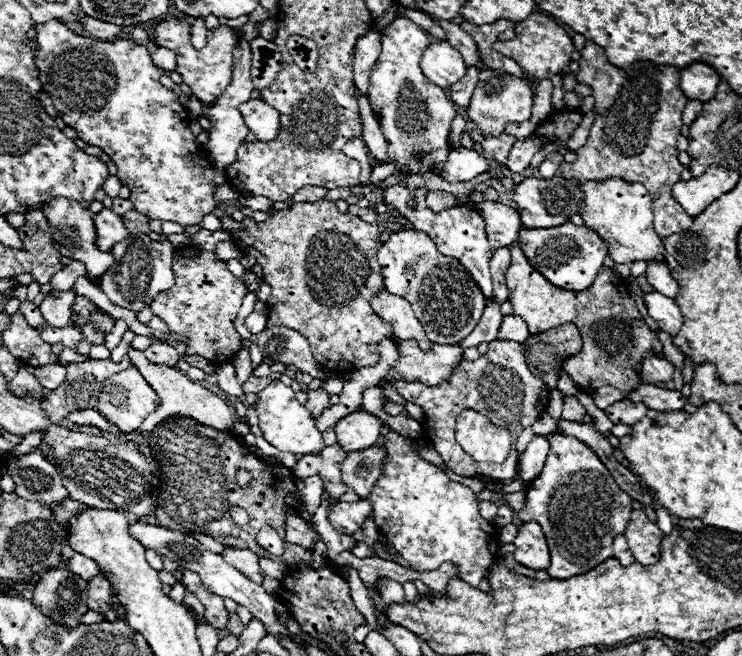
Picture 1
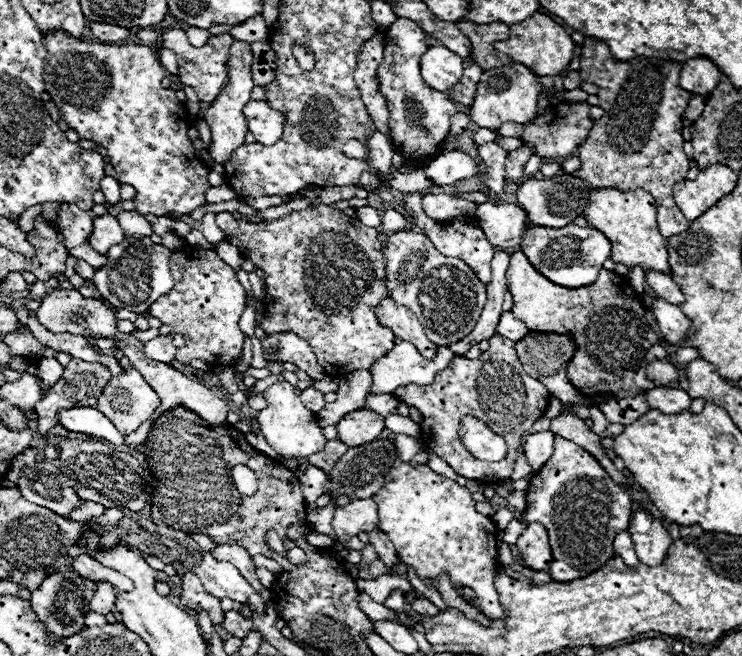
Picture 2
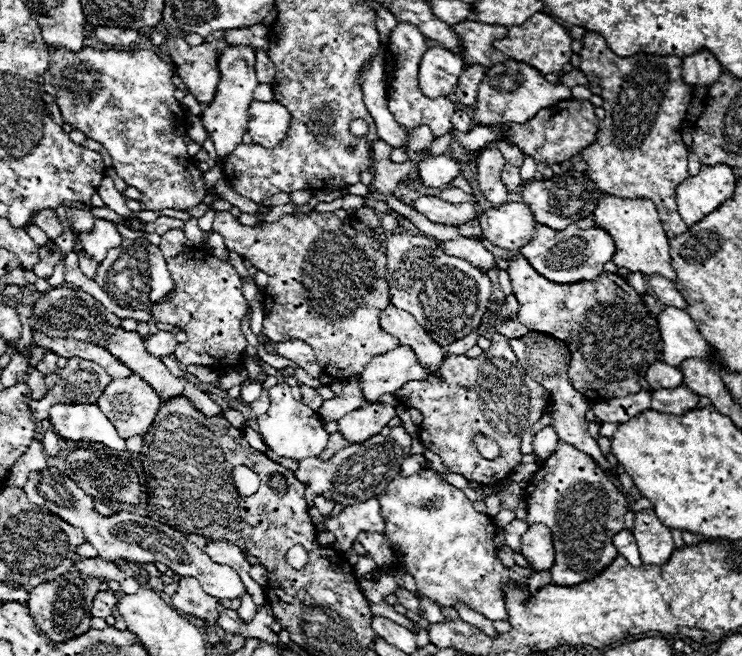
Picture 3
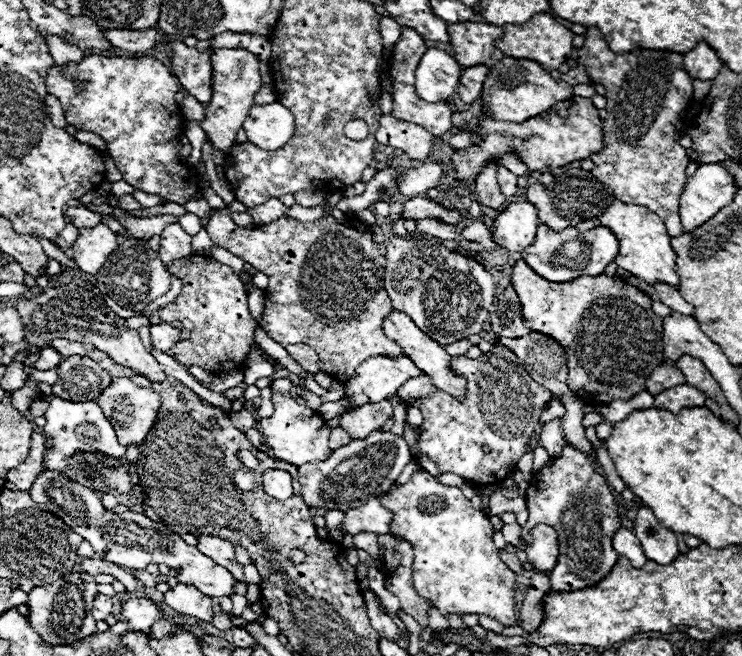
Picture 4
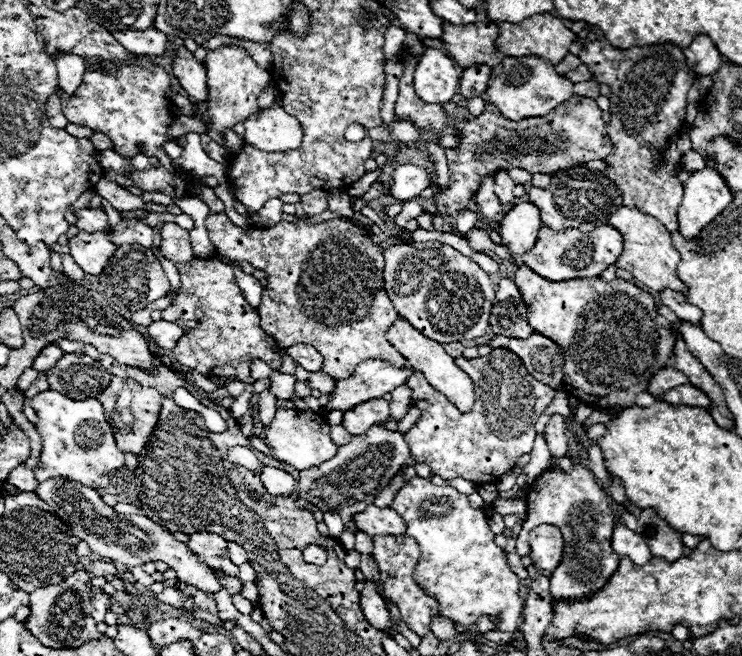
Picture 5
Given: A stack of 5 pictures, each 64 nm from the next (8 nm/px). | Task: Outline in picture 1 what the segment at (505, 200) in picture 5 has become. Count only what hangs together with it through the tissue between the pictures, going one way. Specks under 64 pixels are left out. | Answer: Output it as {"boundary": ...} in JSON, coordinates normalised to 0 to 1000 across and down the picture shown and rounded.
{"boundary":[[[709,210],[709,213],[695,213],[690,229],[687,229],[687,238],[685,238],[685,247],[682,247],[682,256],[693,265],[701,265],[704,259],[712,256],[717,238],[728,229],[728,220],[720,216],[717,210]]]}

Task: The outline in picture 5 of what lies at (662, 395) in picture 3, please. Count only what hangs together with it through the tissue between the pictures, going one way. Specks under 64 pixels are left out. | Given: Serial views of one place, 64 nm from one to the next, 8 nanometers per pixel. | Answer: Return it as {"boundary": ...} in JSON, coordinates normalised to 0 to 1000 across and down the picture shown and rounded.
{"boundary":[[[925,585],[925,588],[911,588],[911,591],[903,595],[903,601],[898,601],[892,610],[900,613],[900,616],[908,616],[908,619],[925,616],[925,619],[938,619],[938,622],[951,622],[954,628],[957,628],[957,619],[960,619],[957,607],[954,607],[946,595],[941,595],[941,591],[930,588],[930,585]]]}

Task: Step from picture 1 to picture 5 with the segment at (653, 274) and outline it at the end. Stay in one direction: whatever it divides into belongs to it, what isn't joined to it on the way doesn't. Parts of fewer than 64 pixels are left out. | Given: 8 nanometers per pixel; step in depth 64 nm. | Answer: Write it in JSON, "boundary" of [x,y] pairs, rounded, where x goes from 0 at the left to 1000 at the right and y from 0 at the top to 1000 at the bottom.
{"boundary":[[[892,442],[892,445],[889,445],[889,460],[898,463],[916,488],[930,491],[930,494],[935,494],[935,497],[943,497],[946,473],[938,470],[938,466],[933,466],[933,463],[927,463],[919,448],[914,448],[914,445],[908,445],[908,442]]]}

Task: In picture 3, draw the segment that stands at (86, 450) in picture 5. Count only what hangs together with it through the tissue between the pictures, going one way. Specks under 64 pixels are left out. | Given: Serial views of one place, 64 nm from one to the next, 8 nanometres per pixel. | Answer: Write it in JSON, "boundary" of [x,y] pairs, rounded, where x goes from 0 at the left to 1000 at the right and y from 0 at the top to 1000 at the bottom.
{"boundary":[[[73,616],[67,622],[67,646],[84,671],[132,674],[156,689],[170,686],[167,671],[129,616]]]}

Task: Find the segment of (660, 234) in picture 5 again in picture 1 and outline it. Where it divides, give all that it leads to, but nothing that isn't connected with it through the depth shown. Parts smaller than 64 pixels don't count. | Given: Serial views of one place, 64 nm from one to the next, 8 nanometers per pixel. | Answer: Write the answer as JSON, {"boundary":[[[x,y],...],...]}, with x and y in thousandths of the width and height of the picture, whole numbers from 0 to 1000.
{"boundary":[[[817,274],[817,277],[782,277],[787,293],[787,308],[782,329],[787,341],[803,351],[809,363],[814,363],[819,375],[819,387],[833,402],[852,399],[895,399],[895,369],[884,357],[879,335],[879,302],[865,280],[846,280],[838,274]]]}

